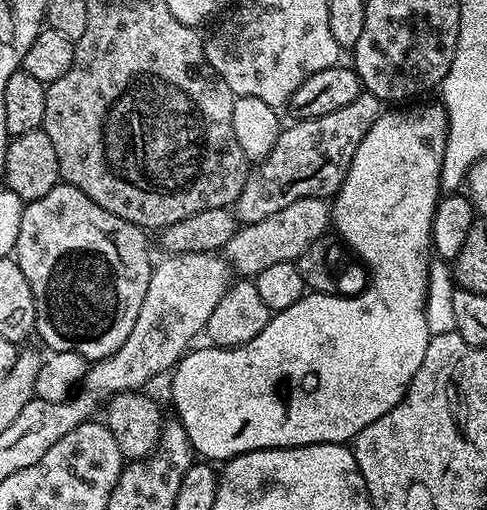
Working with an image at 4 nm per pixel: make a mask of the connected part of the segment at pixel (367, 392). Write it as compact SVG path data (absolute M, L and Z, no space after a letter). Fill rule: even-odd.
M416 102L411 106L396 106L393 112L388 110L381 111L380 116L374 122L374 126L370 126L370 130L366 134L366 138L362 138L362 142L358 146L358 150L354 154L354 158L350 162L348 167L348 173L344 176L344 181L340 187L340 191L336 193L334 197L334 228L335 231L340 231L339 239L343 241L345 245L363 263L366 265L370 279L368 282L368 289L364 291L361 296L337 296L335 294L325 294L323 291L316 290L316 293L305 294L301 300L294 302L294 306L286 306L286 310L275 313L269 319L266 327L262 330L262 334L258 334L250 342L245 344L239 344L237 348L218 348L215 346L207 346L208 348L199 348L199 346L193 347L191 350L184 353L180 358L179 364L176 365L172 376L172 404L176 407L179 424L184 427L188 440L192 444L192 451L197 457L203 458L208 462L227 462L233 460L235 456L241 456L247 452L257 452L263 448L301 448L302 446L310 446L311 444L344 444L345 442L355 441L356 435L360 433L366 426L370 426L370 422L378 422L378 418L382 418L382 414L386 414L390 410L394 410L394 406L398 406L402 402L402 398L408 395L408 387L412 385L412 379L414 374L418 374L418 366L422 366L422 358L426 358L426 346L429 342L428 327L426 326L426 310L424 309L424 303L426 302L426 290L428 289L428 265L430 263L430 253L433 251L432 247L432 219L436 213L436 202L442 196L442 189L440 186L440 171L442 170L442 162L444 161L444 151L446 150L446 142L448 141L448 115L444 113L444 105L439 102L433 102L433 104L420 104L424 102ZM312 352L356 352L353 356L315 356Z

